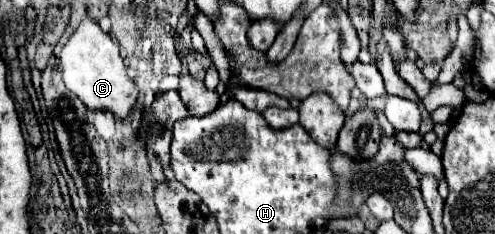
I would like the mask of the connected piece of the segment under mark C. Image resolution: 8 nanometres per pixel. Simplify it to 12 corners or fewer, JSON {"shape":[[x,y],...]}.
{"shape":[[85,18],[59,60],[89,110],[125,120],[139,90],[119,44]]}

